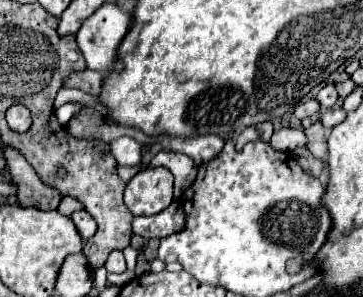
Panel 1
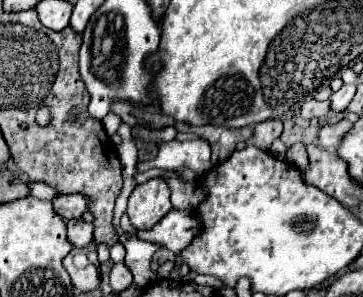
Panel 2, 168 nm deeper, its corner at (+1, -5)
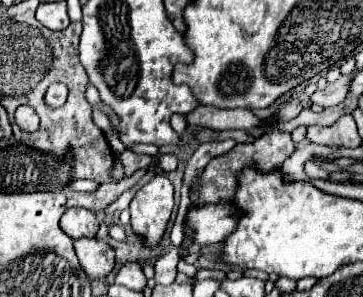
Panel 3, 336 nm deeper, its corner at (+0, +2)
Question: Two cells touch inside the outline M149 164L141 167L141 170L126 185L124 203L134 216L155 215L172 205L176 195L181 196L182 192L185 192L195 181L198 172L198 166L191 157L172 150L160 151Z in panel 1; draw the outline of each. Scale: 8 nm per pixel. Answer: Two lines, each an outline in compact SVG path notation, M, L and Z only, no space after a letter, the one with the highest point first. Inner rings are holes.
M172 150L160 151L149 164L153 168L166 167L168 171L171 171L174 177L174 192L177 196L181 196L182 192L189 188L198 172L198 166L191 157Z
M141 167L124 192L124 203L134 216L160 213L175 198L174 177L166 167Z

